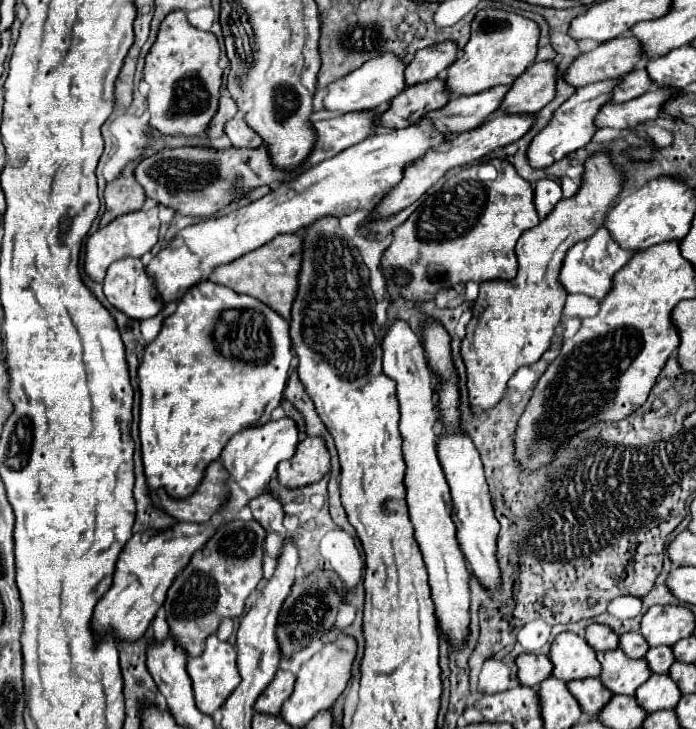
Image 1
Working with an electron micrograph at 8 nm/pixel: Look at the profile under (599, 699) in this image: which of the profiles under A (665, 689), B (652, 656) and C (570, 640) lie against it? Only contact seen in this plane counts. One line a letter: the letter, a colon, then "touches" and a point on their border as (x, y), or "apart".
A: apart
B: apart
C: touches (583, 678)

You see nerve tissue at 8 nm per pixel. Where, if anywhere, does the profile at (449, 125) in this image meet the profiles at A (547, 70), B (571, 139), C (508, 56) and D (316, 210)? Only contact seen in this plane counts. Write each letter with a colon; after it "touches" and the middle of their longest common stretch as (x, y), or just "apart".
A: touches (503, 98)
B: apart
C: touches (480, 92)
D: touches (440, 130)

